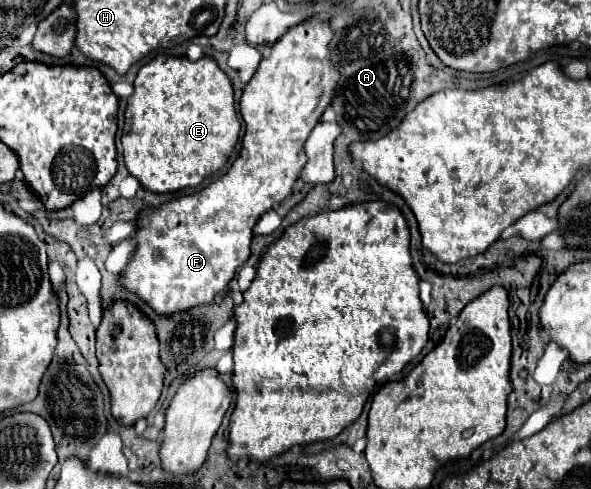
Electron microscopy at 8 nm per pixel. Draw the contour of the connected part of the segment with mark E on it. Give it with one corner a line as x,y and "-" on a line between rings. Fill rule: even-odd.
172,55
154,57
136,75
134,93
128,99
124,119
124,163
130,175
134,175
144,189
154,193
172,193
184,187
200,185
208,175
224,167
240,135
240,121
234,107
232,81
212,57
202,57
198,61

